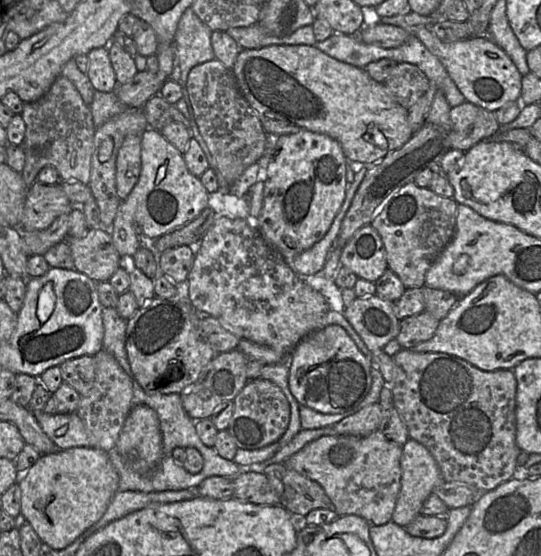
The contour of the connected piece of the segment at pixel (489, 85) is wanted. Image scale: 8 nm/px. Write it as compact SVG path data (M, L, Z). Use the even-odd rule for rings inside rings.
M426 25L411 26L410 33L438 58L467 102L495 112L507 104L520 101L522 75L504 50L487 35L443 42Z

